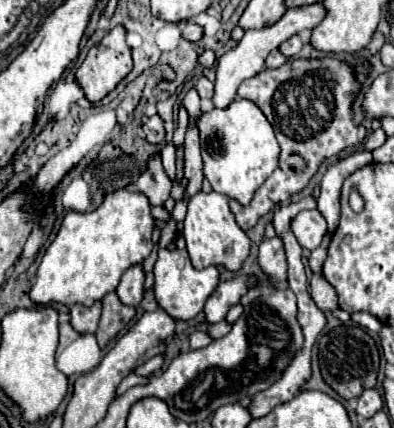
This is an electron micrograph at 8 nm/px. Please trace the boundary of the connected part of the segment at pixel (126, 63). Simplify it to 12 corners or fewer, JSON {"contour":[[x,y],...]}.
{"contour":[[114,27],[76,71],[98,103],[130,73],[124,27]]}

